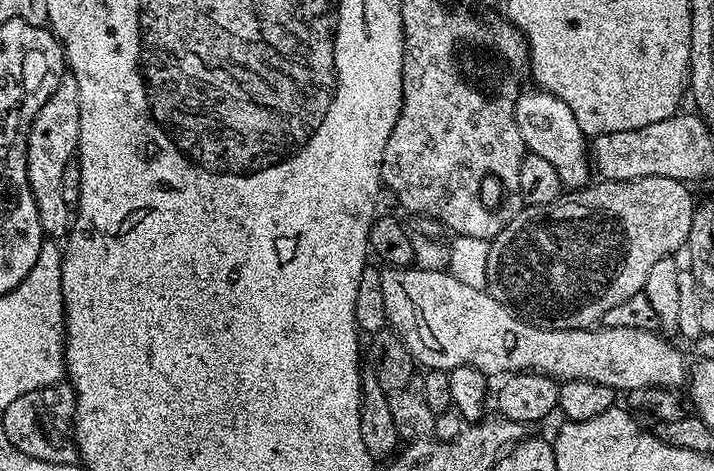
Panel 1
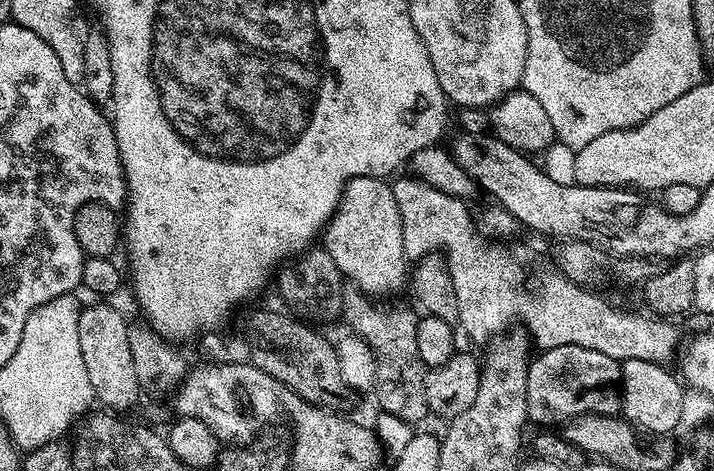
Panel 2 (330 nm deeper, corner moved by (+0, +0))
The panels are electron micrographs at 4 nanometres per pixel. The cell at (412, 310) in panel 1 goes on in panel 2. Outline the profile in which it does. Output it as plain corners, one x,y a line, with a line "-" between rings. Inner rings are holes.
359,176
344,187
336,212
322,233
322,247
334,258
334,266
361,292
373,298
392,298
400,287
405,287
410,276
410,261
402,246
402,214
394,202
394,190
387,179
379,176

